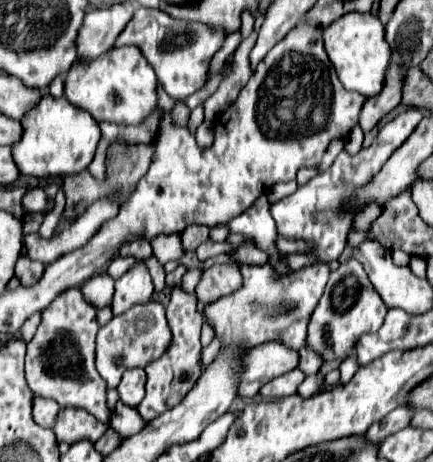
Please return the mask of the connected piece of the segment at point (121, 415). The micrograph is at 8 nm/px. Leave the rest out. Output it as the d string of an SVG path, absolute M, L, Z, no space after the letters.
M122 402L116 404L116 408L112 410L110 414L110 420L108 420L108 426L118 432L122 438L126 436L132 436L132 434L138 434L138 430L142 430L142 426L146 426L142 422L142 418L138 418L138 412L136 408L130 408Z

